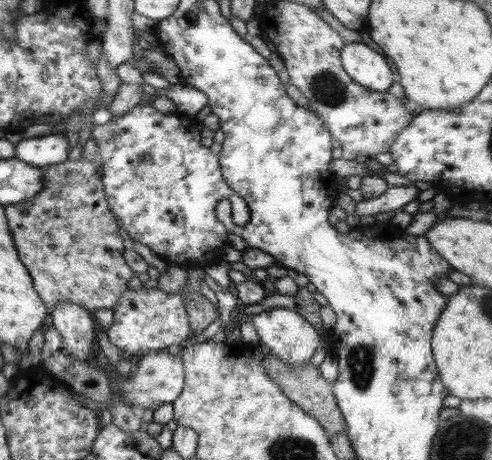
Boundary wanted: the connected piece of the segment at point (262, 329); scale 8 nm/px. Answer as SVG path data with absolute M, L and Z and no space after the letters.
M269 308L261 314L251 315L249 322L259 336L259 344L266 347L266 350L273 356L277 356L279 360L287 362L287 364L293 364L293 366L308 362L309 358L313 356L315 348L322 345L317 330L301 314L297 314L289 308Z

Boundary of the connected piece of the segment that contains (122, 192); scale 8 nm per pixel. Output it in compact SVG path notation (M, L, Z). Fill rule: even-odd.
M143 103L133 106L121 116L111 117L103 125L91 123L89 137L97 146L96 152L103 163L100 177L107 206L129 238L146 246L158 257L163 257L166 262L189 269L201 269L222 260L217 250L228 244L228 232L215 217L215 204L223 198L229 200L231 218L237 226L249 222L249 209L245 201L225 184L218 156L211 154L209 147L201 145L200 131L195 129L194 121L195 118L181 117L176 113L159 113L151 104ZM143 154L147 154L149 159L141 159Z

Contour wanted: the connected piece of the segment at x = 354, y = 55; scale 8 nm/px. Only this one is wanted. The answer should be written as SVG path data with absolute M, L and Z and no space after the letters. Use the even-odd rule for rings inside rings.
M362 42L343 45L340 62L353 82L369 90L385 92L396 80L383 55Z

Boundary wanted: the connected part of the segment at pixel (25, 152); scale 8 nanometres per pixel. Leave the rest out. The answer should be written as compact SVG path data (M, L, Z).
M55 133L21 139L15 147L15 158L37 168L45 168L68 160L67 139Z

